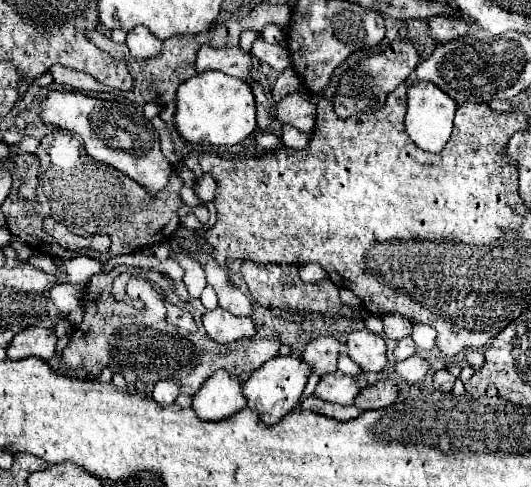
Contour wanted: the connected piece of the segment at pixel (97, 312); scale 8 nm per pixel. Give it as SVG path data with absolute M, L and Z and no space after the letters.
M98 274L94 276L94 300L92 286L84 298L84 318L74 328L68 346L62 352L60 366L66 374L74 374L84 370L86 374L100 376L104 368L112 368L112 372L120 372L130 388L140 380L142 384L156 384L160 380L174 380L180 386L180 392L186 396L194 396L200 386L218 370L226 370L234 376L242 372L254 372L270 358L278 356L282 346L278 332L268 326L256 326L256 334L252 338L244 338L230 344L218 344L210 336L206 336L200 314L194 316L198 330L186 332L178 326L166 322L166 298L141 277L131 278L127 284L127 294L132 299L144 303L143 309L135 309L128 304L116 302L110 294L114 276Z

